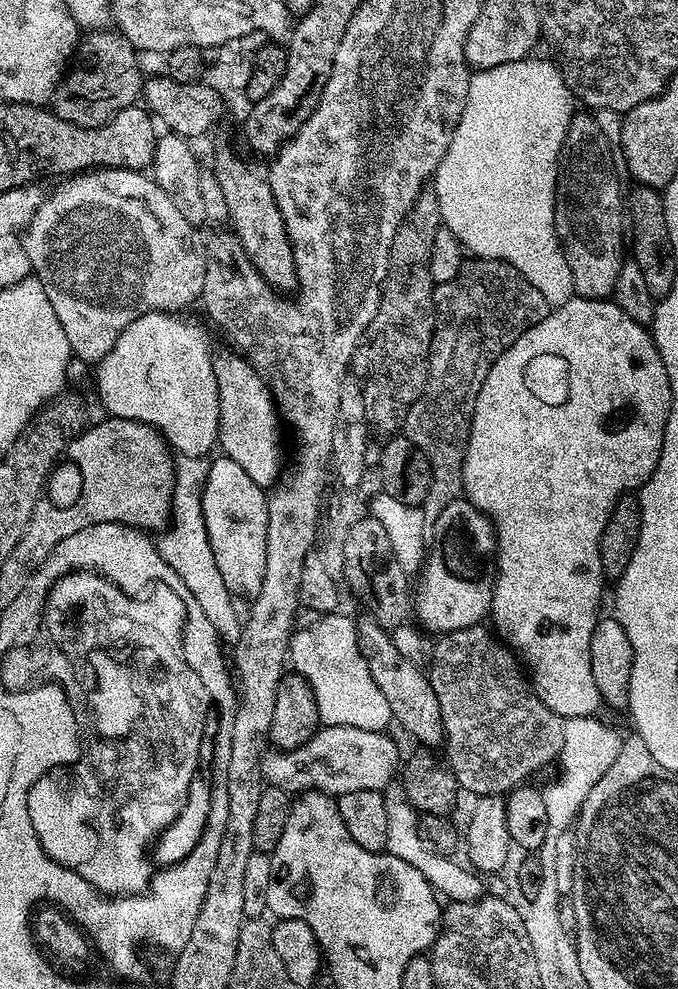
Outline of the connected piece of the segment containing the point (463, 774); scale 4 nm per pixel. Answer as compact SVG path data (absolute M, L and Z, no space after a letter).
M477 626L443 633L437 639L439 641L432 652L432 666L428 669L444 726L446 762L455 774L457 787L465 793L473 792L476 798L507 794L532 778L528 776L534 775L539 768L546 767L551 760L553 763L562 750L562 726L565 721L563 716L554 714L550 706L537 698L517 657L489 632L484 626Z

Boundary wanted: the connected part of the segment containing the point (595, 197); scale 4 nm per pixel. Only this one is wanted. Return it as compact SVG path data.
M573 115L564 145L560 151L560 167L556 173L556 205L554 226L560 239L560 249L570 266L572 290L587 300L602 300L611 297L614 282L618 282L620 265L626 256L626 200L620 196L620 180L612 165L614 148L608 145L604 128L592 116Z

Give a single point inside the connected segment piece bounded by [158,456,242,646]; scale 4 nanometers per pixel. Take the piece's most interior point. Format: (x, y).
(186, 547)

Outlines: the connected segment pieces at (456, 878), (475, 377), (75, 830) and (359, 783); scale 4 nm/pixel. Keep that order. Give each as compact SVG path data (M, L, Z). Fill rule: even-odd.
M388 794L385 795L384 801L388 815L388 826L386 828L386 842L388 843L386 851L388 855L402 858L402 862L410 862L410 866L414 866L414 870L422 870L422 878L426 878L426 882L430 882L433 892L439 894L445 901L470 902L471 900L479 900L485 895L484 884L479 880L481 877L475 871L469 870L467 867L465 867L466 869L459 868L452 861L452 858L439 852L433 852L428 847L428 843L420 835L418 813L404 799L403 795L391 796Z
M472 258L465 263L454 279L445 284L435 285L432 289L432 305L436 311L436 329L432 331L432 349L428 351L428 377L424 383L424 391L412 404L412 408L404 419L403 435L430 462L432 481L430 490L423 502L422 538L425 542L432 539L432 527L438 522L438 514L450 506L450 502L461 499L464 491L462 482L462 466L464 455L468 449L468 435L472 425L474 406L478 402L478 390L482 390L482 382L486 382L486 374L490 374L490 366L517 340L526 330L530 330L542 318L546 318L550 305L546 298L522 274L518 274L501 260L482 260Z
M76 766L71 770L53 770L38 778L34 786L30 786L28 800L29 805L34 807L30 812L30 822L34 822L34 834L38 834L42 850L46 850L46 854L50 854L54 862L67 868L78 869L83 863L88 862L102 843L102 836L96 833L96 828L92 825L92 819L100 810L102 811L101 777L87 772L84 766ZM55 792L68 792L68 813L58 810L58 798ZM44 799L50 811L46 816L38 812L45 810L44 808L35 808Z
M358 726L321 727L302 746L265 751L260 762L264 783L289 794L315 790L333 798L350 794L350 790L387 789L402 764L400 748L388 735L387 731L358 730Z

